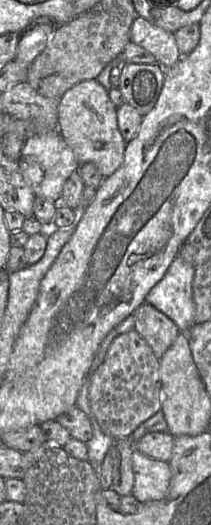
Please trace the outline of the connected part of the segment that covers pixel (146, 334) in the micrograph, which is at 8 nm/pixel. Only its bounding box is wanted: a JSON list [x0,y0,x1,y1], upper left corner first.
[132,302,180,359]

